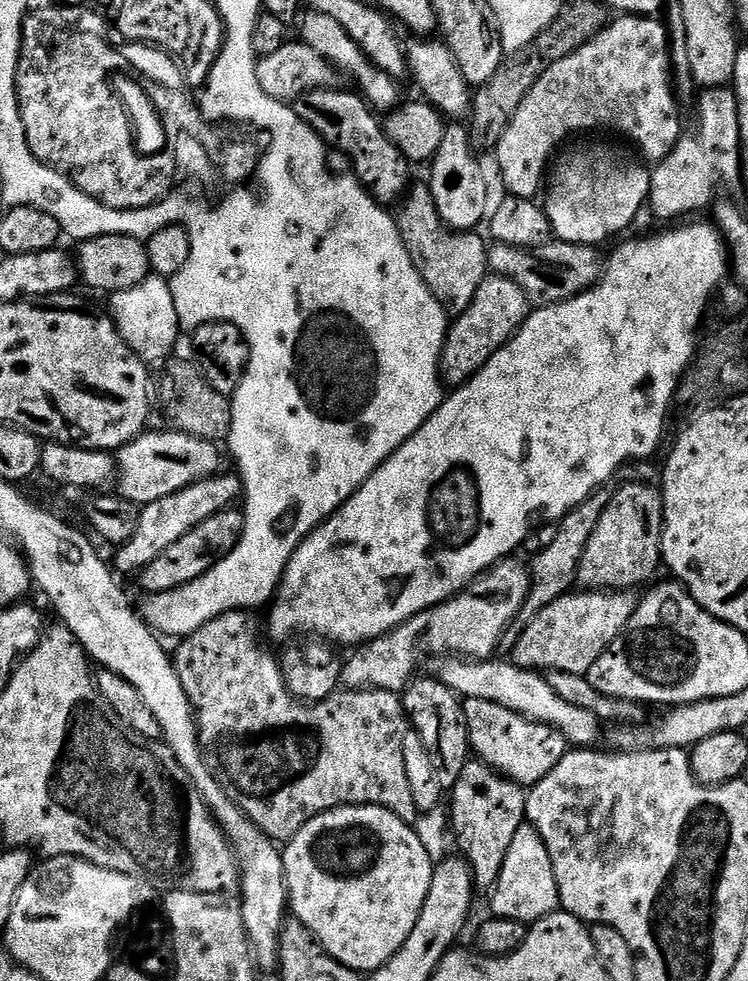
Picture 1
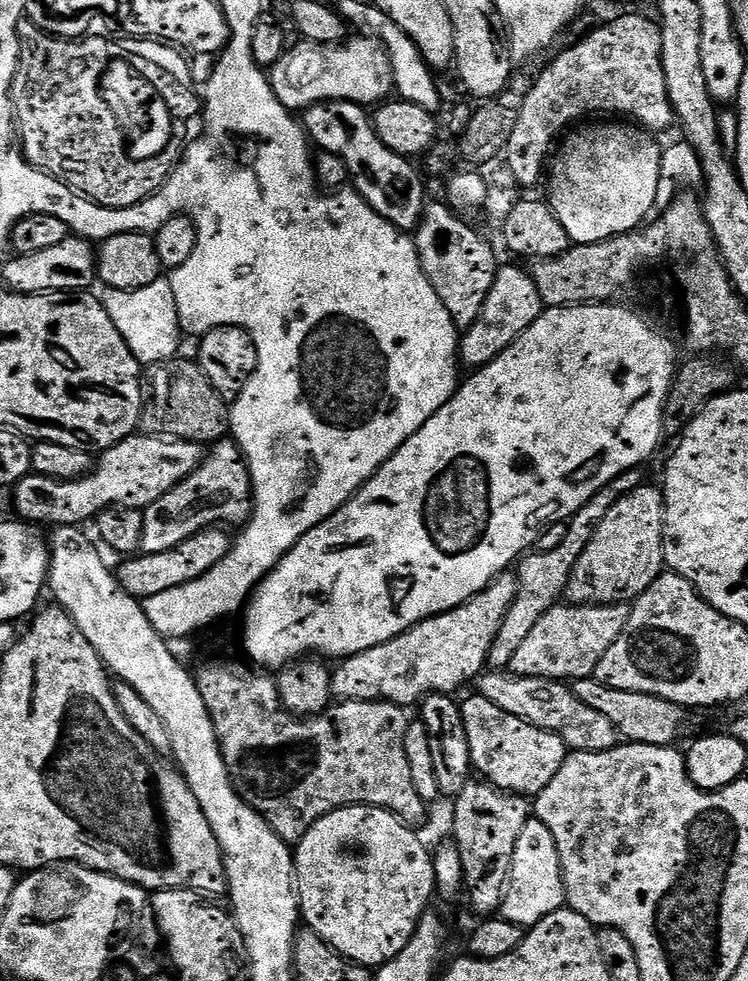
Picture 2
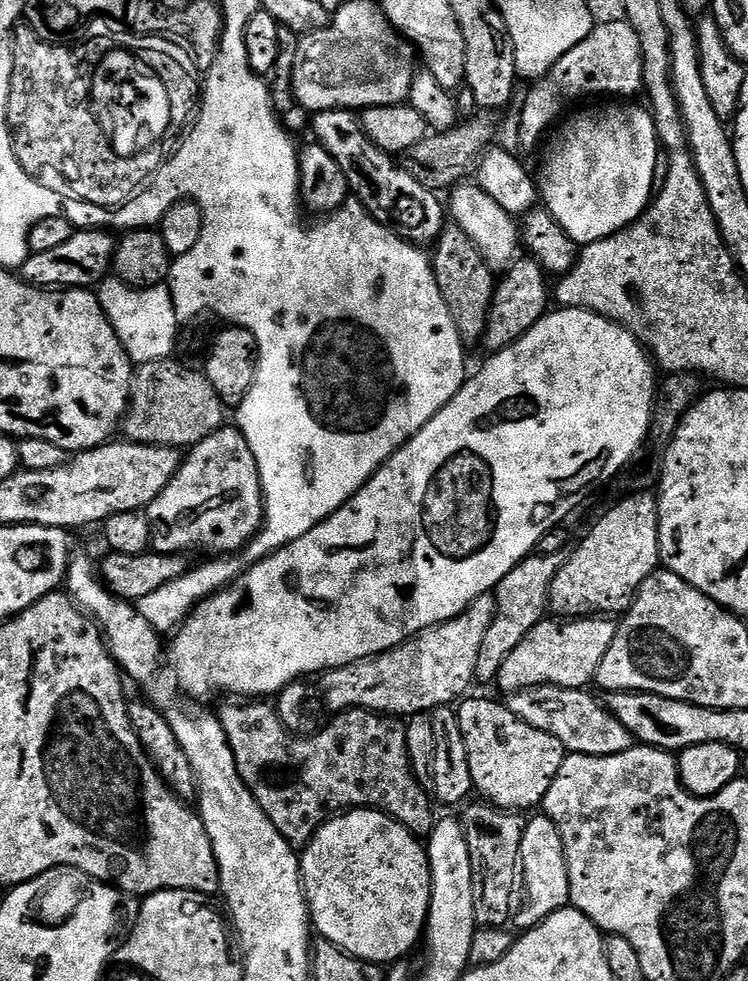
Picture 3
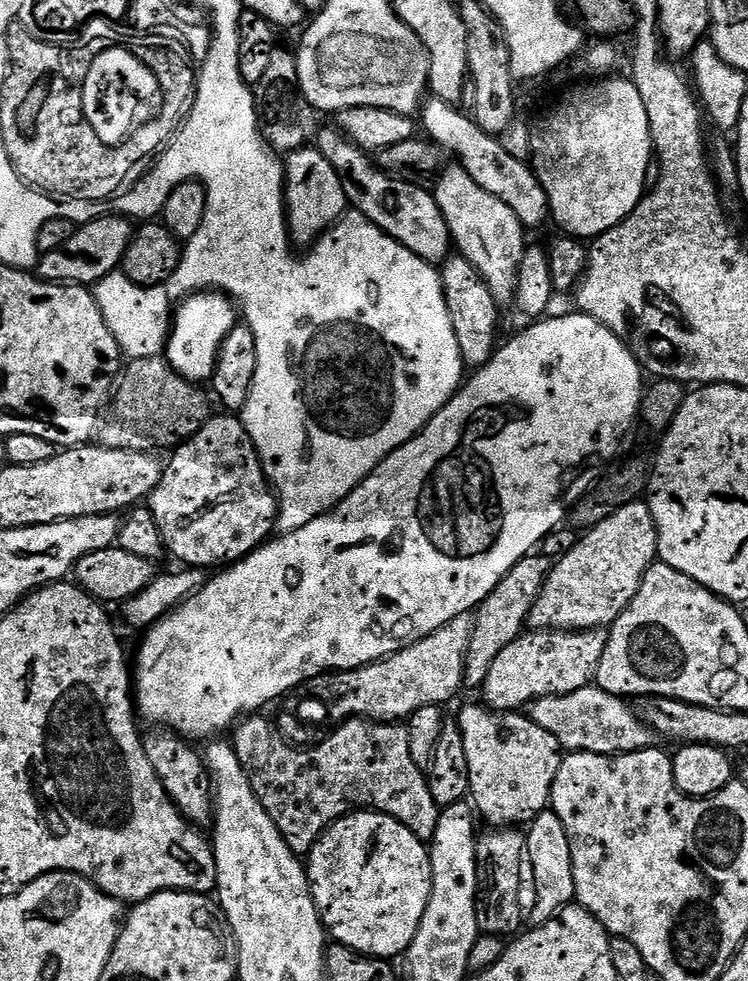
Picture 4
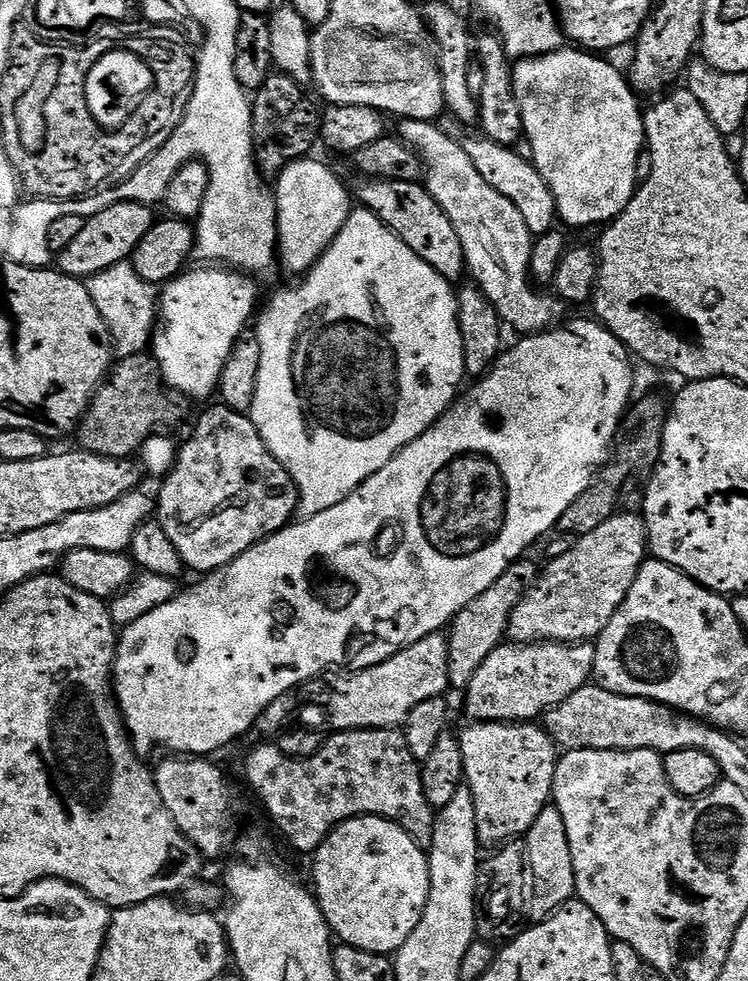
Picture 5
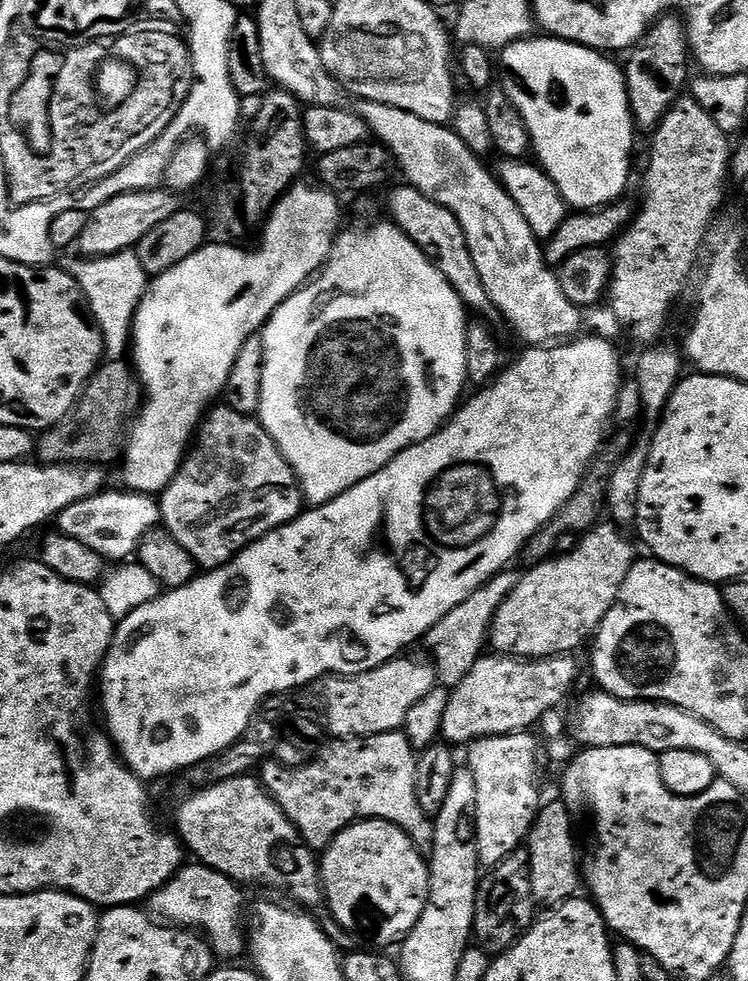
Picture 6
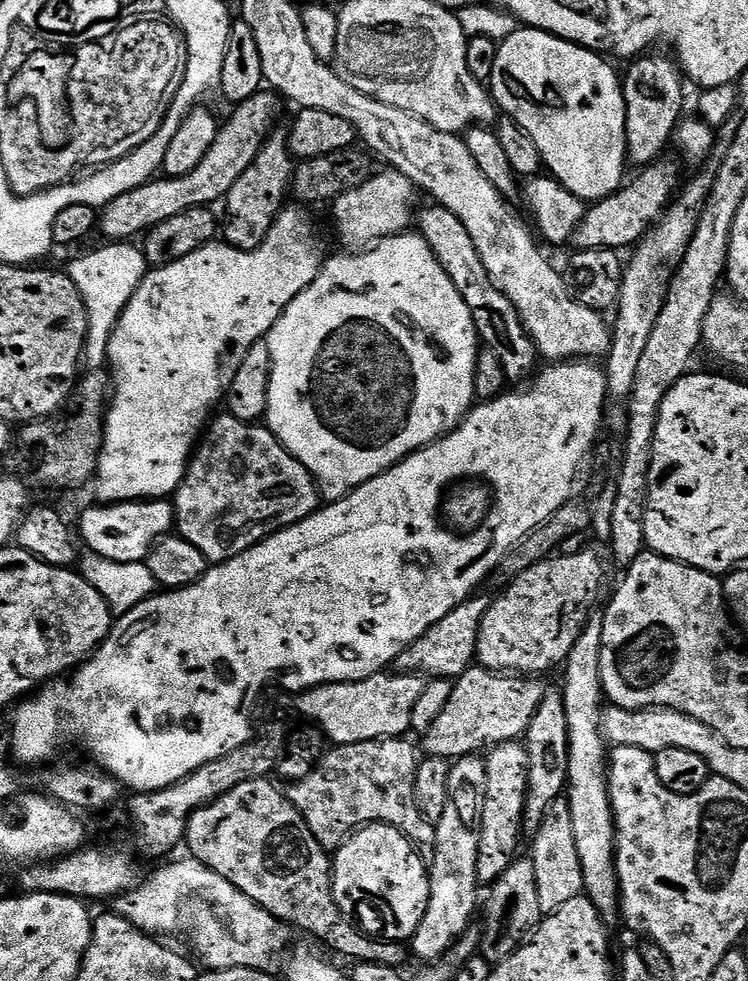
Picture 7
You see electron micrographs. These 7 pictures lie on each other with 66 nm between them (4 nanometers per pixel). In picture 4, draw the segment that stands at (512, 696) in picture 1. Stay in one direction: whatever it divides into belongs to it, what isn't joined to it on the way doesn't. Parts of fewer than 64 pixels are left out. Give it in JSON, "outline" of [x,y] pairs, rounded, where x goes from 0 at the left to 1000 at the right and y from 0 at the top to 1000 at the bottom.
{"outline":[[[795,699],[767,703],[755,709],[731,709],[713,714],[709,732],[725,744],[735,744],[746,752],[750,764],[766,767],[793,767],[806,771],[828,771],[830,767],[856,767],[872,762],[874,747],[856,733],[838,713],[807,705]]]}

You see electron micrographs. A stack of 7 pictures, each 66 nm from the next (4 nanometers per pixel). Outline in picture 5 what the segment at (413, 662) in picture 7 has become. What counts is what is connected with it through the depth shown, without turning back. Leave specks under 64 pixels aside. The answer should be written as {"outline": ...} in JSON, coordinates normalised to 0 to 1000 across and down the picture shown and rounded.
{"outline":[[[706,570],[689,571],[674,582],[671,589],[666,589],[666,593],[660,593],[660,597],[655,597],[655,601],[639,606],[639,610],[634,610],[634,614],[628,614],[628,618],[619,620],[604,633],[598,649],[599,696],[606,702],[626,702],[628,695],[639,687],[644,675],[650,675],[650,671],[655,671],[655,667],[667,656],[675,655],[682,626],[687,622],[687,618],[693,618],[701,604],[715,595],[719,586],[719,575],[717,579],[715,573]]]}

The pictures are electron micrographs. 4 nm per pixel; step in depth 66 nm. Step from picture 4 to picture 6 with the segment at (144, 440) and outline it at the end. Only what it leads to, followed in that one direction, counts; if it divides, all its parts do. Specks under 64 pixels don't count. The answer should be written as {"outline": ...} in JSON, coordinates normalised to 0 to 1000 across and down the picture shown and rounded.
{"outline":[[[146,366],[118,387],[102,415],[87,428],[52,441],[45,465],[56,473],[127,473],[146,475],[162,468],[174,429],[190,411],[190,397],[178,372],[170,366]]]}

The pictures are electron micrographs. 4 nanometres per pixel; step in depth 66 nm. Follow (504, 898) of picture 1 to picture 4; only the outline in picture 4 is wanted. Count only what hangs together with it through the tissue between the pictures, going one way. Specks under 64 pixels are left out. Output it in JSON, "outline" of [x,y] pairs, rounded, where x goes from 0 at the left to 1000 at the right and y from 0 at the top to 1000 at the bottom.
{"outline":[[[737,826],[722,828],[703,844],[703,881],[709,886],[709,897],[717,900],[717,923],[711,926],[713,943],[729,942],[731,938],[761,925],[770,916],[767,907],[767,879],[762,875],[762,854],[757,854],[757,842],[746,835],[746,830]]]}

